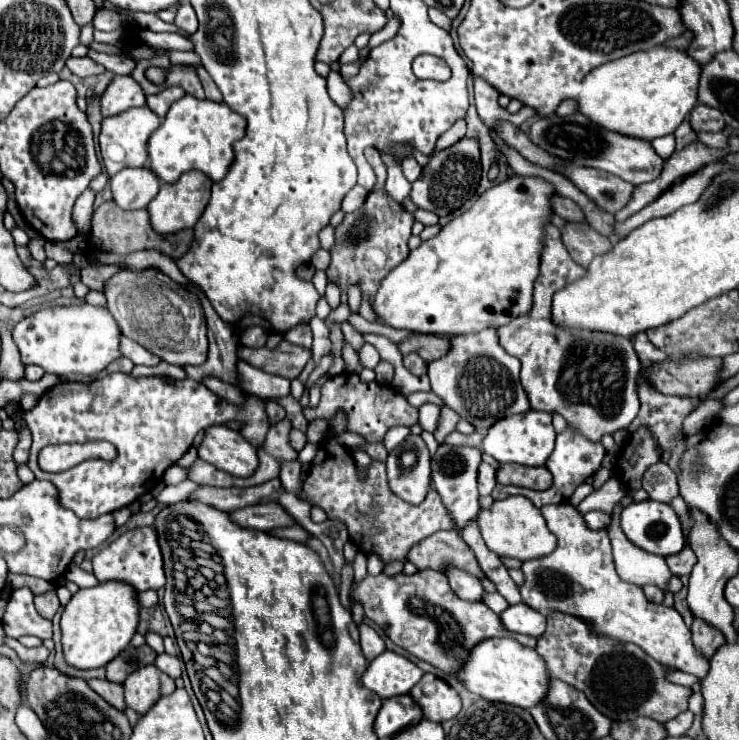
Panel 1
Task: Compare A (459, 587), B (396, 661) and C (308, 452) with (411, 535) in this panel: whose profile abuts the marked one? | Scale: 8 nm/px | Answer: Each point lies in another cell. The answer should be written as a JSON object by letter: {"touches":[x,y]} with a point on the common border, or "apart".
{"A":"apart","B":"apart","C":{"touches":[315,455]}}

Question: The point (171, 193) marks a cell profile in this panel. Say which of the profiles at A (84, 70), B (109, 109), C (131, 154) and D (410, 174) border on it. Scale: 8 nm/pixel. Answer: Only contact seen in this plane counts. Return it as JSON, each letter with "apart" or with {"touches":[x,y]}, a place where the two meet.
{"A":"apart","B":"apart","C":"apart","D":"apart"}

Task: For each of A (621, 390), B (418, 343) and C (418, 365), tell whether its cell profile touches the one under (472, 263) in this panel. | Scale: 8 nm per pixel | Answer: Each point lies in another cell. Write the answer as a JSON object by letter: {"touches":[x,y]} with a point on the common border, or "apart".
{"A":{"touches":[534,280]},"B":{"touches":[429,334]},"C":"apart"}

